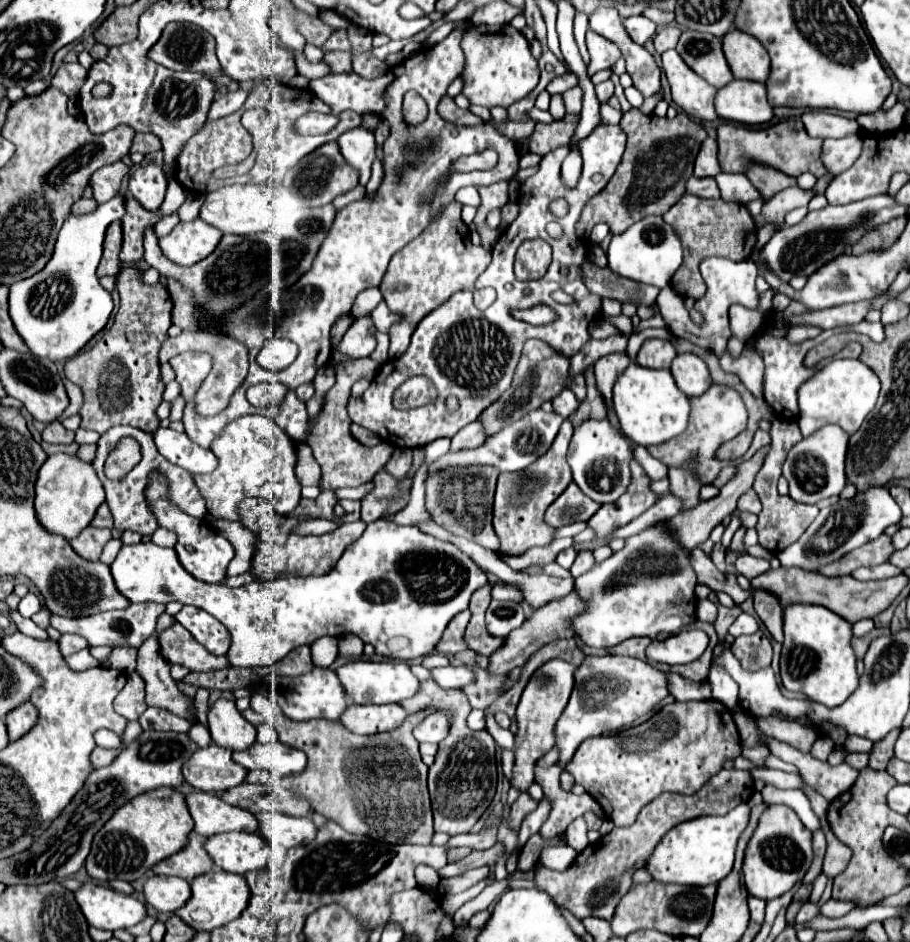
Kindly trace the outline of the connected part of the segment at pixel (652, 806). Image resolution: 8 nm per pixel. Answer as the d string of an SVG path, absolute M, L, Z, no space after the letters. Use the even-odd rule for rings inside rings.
M721 769L713 775L697 793L681 795L681 793L663 793L651 803L647 803L637 815L635 823L629 827L615 827L611 833L603 835L603 839L589 843L573 861L567 871L553 871L543 865L535 869L535 887L543 889L559 907L569 909L577 919L599 917L611 919L615 905L621 897L631 889L631 877L635 869L641 869L647 861L647 855L655 849L659 839L683 821L703 817L703 815L725 815L735 809L743 797L745 801L753 793L753 779L749 771L727 771Z

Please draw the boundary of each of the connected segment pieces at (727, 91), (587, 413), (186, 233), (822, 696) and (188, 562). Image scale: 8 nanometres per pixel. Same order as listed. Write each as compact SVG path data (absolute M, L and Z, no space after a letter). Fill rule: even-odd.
M731 81L715 95L715 111L721 119L745 125L759 125L773 119L767 89L757 81Z
M593 367L585 371L585 381L587 381L587 397L581 401L579 413L571 415L571 421L575 427L585 419L605 419L607 417L607 405L605 405L603 395L599 393L599 389L595 385Z
M193 219L189 223L177 223L169 235L159 239L159 247L167 259L189 267L211 255L219 243L219 237L219 229L201 219Z
M791 603L783 607L785 641L781 649L781 683L789 691L807 695L825 707L841 705L859 681L855 651L851 647L851 623L819 605Z
M151 485L151 489L147 489L147 499L153 505L153 513L155 513L157 521L159 521L159 525L177 533L179 541L175 545L175 551L177 551L177 557L179 557L179 563L183 565L183 569L189 575L199 577L199 581L205 581L205 583L223 581L227 565L233 559L233 545L223 535L219 535L213 527L205 525L201 519L183 515L183 511L173 507L167 501L167 489L163 489L163 485Z

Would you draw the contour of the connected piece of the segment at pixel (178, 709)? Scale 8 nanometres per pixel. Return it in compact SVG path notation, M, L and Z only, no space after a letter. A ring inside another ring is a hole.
M163 613L163 617L159 617L159 629L155 631L155 637L151 639L149 645L139 647L137 671L143 677L143 681L147 683L145 701L149 707L159 707L177 717L187 719L189 723L197 723L195 717L191 715L191 707L193 707L191 697L187 697L185 693L181 693L177 689L175 681L169 675L169 665L167 665L167 661L163 661L159 657L159 649L157 649L159 631L165 631L167 627L171 627L175 623L177 623L177 619L167 613ZM153 641L155 641L155 645L153 645Z

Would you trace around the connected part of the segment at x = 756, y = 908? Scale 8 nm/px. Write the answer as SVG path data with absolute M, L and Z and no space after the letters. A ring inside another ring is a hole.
M749 897L749 911L751 911L751 921L763 923L765 917L765 901L757 897Z

